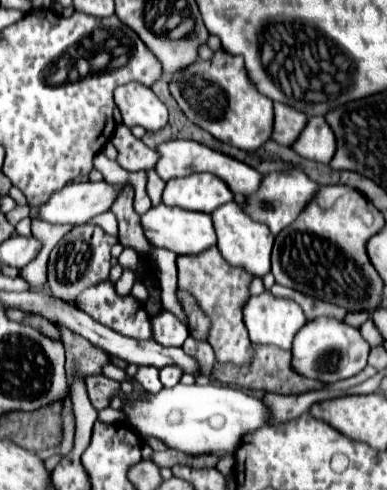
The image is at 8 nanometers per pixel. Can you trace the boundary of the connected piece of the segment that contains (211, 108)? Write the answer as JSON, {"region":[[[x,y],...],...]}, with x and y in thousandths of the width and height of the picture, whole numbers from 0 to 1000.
{"region":[[[561,104],[550,120],[509,124],[504,133],[447,153],[437,182],[473,231],[504,255],[525,259],[576,292],[649,308],[669,304],[700,284],[700,263],[711,255],[705,206],[659,182],[659,169],[643,161],[643,149],[628,133],[628,116]]]}

